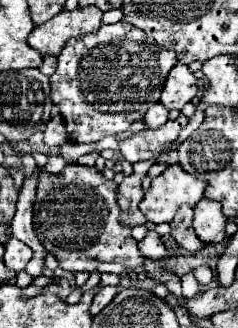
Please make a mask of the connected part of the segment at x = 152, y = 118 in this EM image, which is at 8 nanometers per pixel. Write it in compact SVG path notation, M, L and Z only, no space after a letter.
M155 102L149 110L147 110L147 114L145 114L145 118L143 118L147 124L151 124L151 126L161 126L161 124L165 124L167 120L169 120L169 110L161 104L161 102Z

